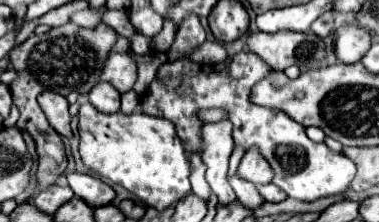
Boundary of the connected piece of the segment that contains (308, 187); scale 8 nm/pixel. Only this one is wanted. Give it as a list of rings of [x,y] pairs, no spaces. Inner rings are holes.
[[[237,53],[235,57],[227,57],[221,65],[197,65],[187,59],[167,63],[161,65],[155,81],[145,91],[143,111],[153,117],[173,121],[187,153],[201,153],[199,131],[203,123],[197,119],[197,109],[225,107],[233,123],[235,143],[243,145],[245,149],[251,145],[259,147],[261,155],[269,161],[275,173],[273,183],[283,189],[287,197],[309,203],[347,191],[355,177],[355,163],[351,159],[347,159],[343,153],[331,151],[325,143],[313,143],[305,135],[305,127],[291,117],[285,117],[285,113],[273,115],[273,111],[249,101],[251,87],[269,71],[269,65],[265,65],[255,53]]]

